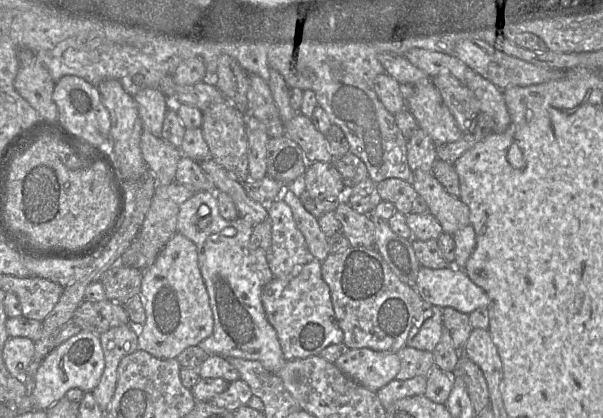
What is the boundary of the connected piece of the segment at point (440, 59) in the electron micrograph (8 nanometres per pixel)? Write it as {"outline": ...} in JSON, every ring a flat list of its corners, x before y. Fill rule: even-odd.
{"outline":[[413,48,406,52,405,58,418,69,424,71,430,78,439,74,451,74,464,83,466,73,471,70,453,55]]}

